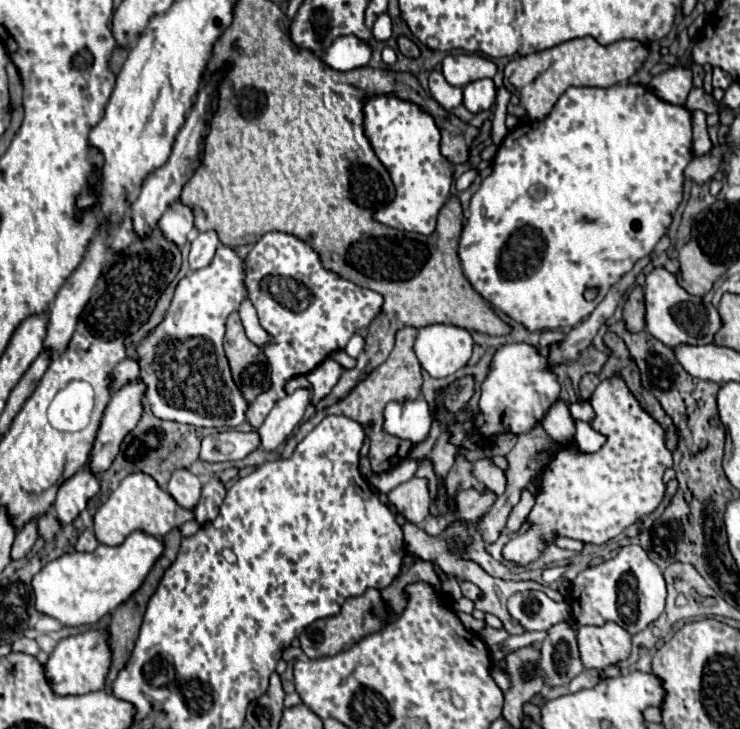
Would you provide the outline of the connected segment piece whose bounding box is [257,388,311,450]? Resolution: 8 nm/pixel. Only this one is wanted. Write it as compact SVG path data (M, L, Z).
M297 388L293 394L287 394L273 406L263 426L257 430L261 434L263 450L275 450L293 434L295 426L303 420L309 398L311 392L307 388Z

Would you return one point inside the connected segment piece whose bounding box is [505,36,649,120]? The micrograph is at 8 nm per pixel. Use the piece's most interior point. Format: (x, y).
(539, 79)

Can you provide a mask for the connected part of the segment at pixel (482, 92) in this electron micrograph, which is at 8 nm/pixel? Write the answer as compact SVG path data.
M483 78L483 80L475 80L471 84L467 84L463 88L463 104L469 112L477 114L477 112L483 112L483 110L489 110L493 104L495 104L495 96L497 96L497 90L495 90L495 84L491 78Z

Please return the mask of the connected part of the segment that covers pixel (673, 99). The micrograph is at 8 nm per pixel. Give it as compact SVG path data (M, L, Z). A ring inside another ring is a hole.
M679 66L669 68L651 80L653 94L669 104L685 104L691 86L691 70Z

